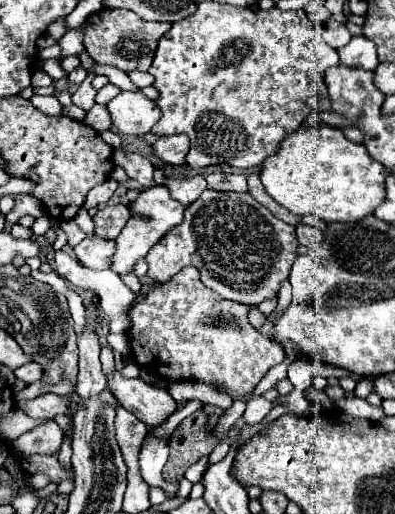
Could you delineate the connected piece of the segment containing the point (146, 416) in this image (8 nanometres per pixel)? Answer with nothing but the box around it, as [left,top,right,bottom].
[104,370,176,428]

